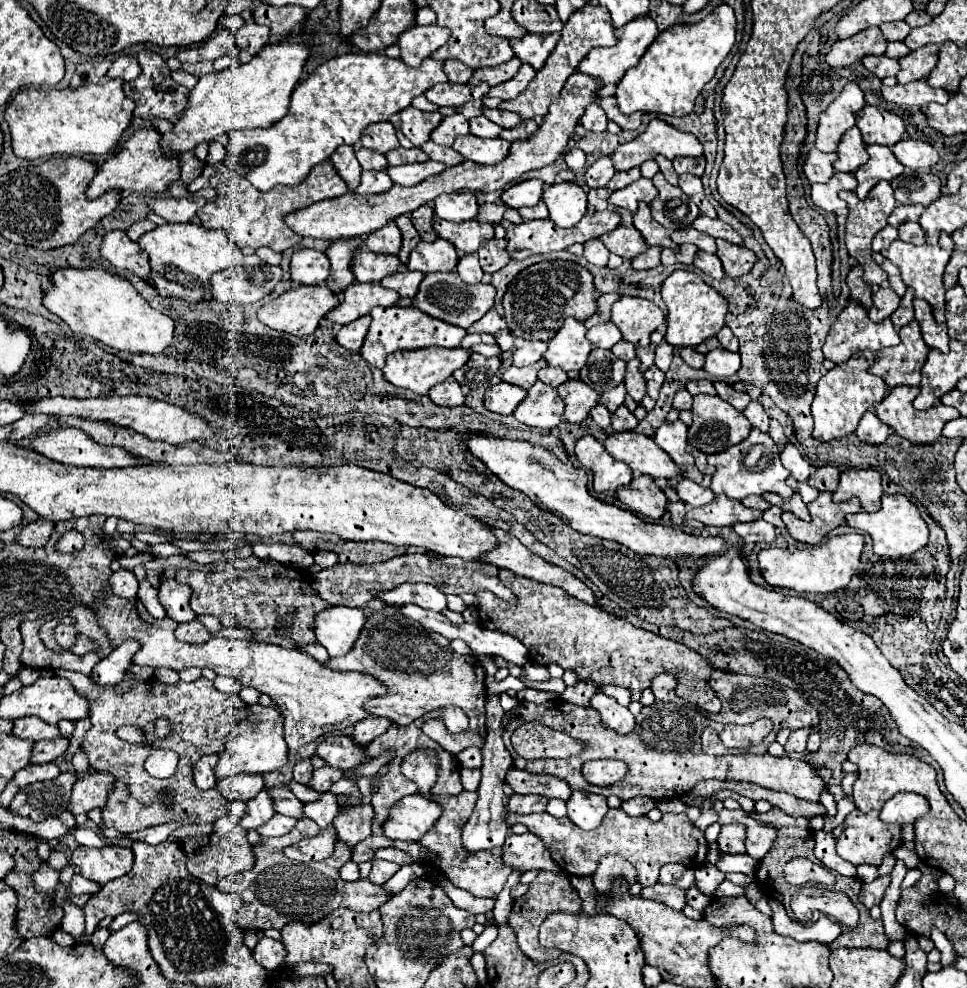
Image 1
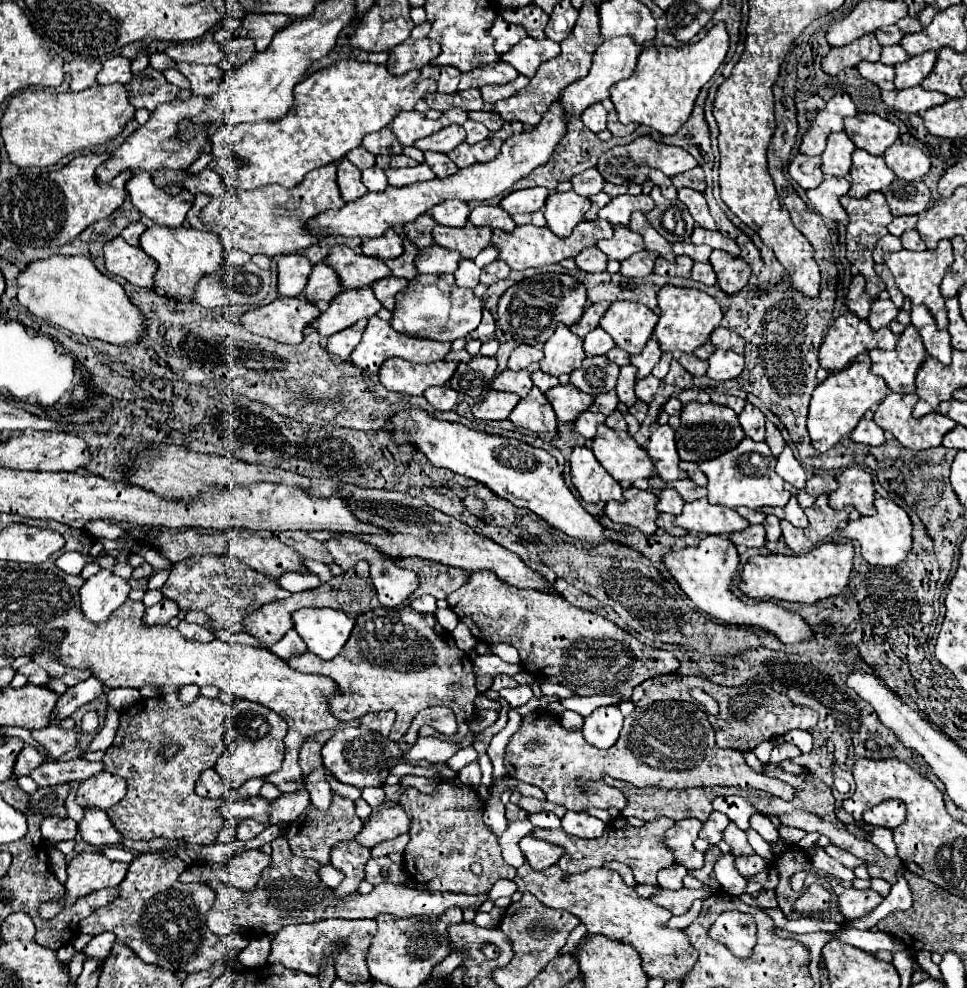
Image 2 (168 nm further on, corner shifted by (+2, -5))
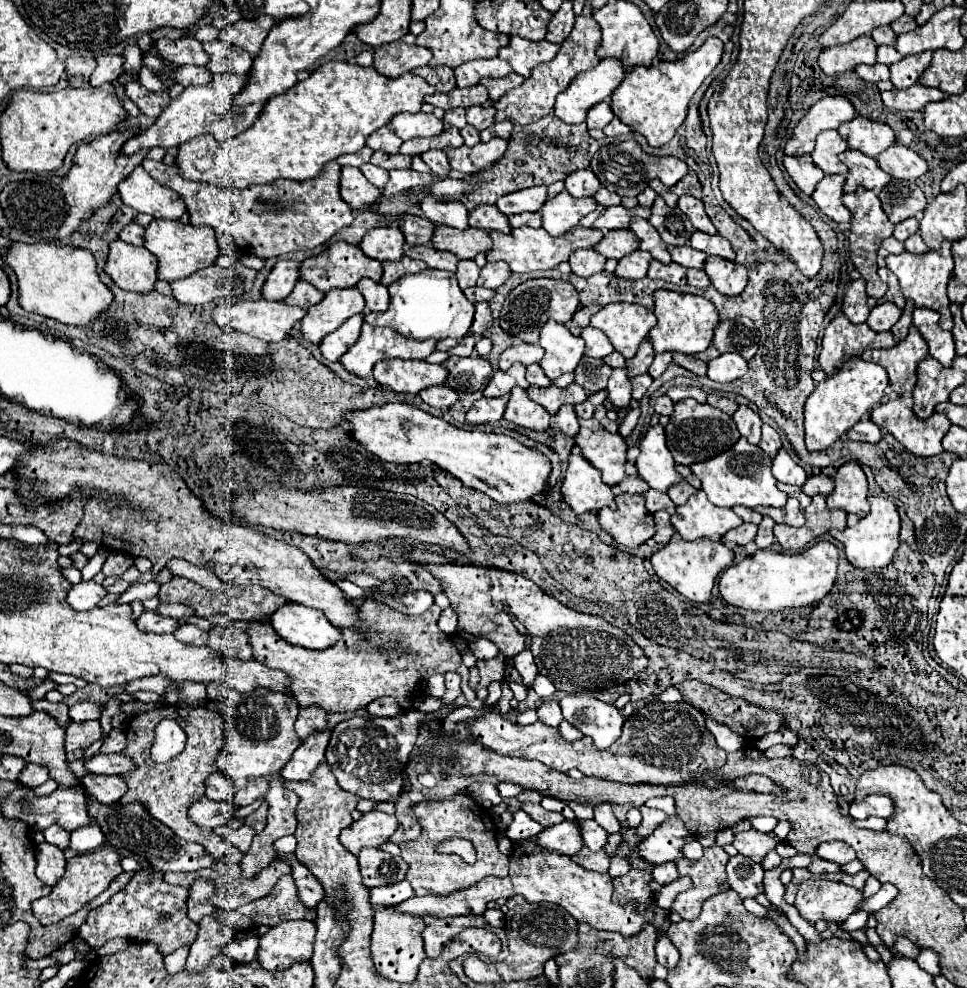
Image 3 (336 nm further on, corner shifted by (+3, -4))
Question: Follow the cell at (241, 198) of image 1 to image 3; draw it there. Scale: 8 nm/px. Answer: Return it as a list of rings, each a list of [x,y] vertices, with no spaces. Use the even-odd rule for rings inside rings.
[[[143,160],[141,166],[149,172],[151,178],[155,178],[155,182],[175,190],[185,200],[193,226],[211,226],[215,230],[221,253],[224,250],[229,252],[229,244],[225,239],[229,237],[233,237],[241,252],[259,256],[263,260],[297,250],[309,250],[325,244],[337,230],[353,222],[351,206],[345,204],[343,198],[339,198],[341,166],[335,160],[323,168],[325,172],[321,172],[319,178],[303,182],[275,180],[271,184],[247,186],[243,190],[229,190],[207,182],[187,180],[179,174],[177,166],[167,166],[155,160]],[[305,196],[311,196],[311,202]],[[303,200],[307,204],[305,210],[295,210],[295,204]]]

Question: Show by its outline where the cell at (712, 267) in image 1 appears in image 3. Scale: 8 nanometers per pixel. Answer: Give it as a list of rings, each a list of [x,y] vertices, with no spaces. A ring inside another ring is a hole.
[[[689,268],[687,270],[687,284],[695,286],[695,288],[707,288],[711,284],[709,276],[705,274],[705,270],[697,270],[697,268]]]

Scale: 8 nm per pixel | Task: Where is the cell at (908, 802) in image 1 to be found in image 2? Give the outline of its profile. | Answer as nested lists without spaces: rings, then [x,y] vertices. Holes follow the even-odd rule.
[[[898,799],[878,803],[878,807],[870,807],[862,813],[862,821],[878,825],[878,827],[888,827],[888,829],[902,825],[904,817],[906,817],[906,807]]]

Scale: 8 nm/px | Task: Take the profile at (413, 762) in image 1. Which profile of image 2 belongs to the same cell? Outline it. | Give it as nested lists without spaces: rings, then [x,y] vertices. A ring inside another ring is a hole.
[[[456,777],[440,779],[438,791],[432,795],[408,787],[398,803],[412,817],[410,843],[404,849],[404,869],[416,883],[422,883],[430,891],[478,895],[488,893],[498,879],[514,879],[516,869],[502,859],[498,837],[482,821],[482,799]],[[472,863],[482,865],[480,875],[472,873]]]

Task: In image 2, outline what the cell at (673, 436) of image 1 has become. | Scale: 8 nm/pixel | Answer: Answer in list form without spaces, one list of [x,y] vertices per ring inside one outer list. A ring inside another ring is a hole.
[[[660,425],[652,431],[650,435],[650,445],[648,445],[648,455],[654,461],[656,475],[672,483],[676,479],[686,477],[686,473],[678,467],[680,457],[676,453],[676,443],[674,443],[674,431],[670,425]]]

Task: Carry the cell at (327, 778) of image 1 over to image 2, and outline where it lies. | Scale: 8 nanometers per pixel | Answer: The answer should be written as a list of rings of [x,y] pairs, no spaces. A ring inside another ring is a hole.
[[[302,789],[294,795],[280,795],[272,801],[270,807],[270,825],[272,823],[292,823],[308,807],[308,791]]]

